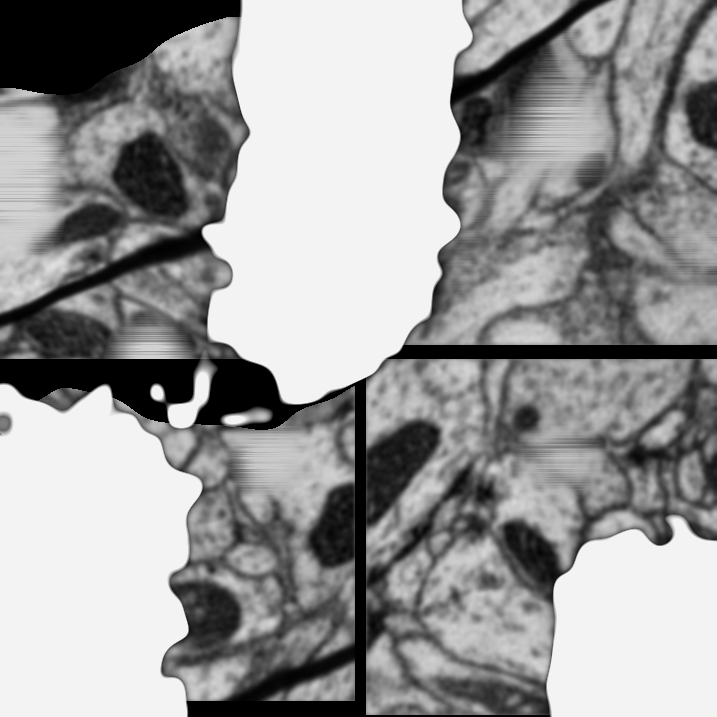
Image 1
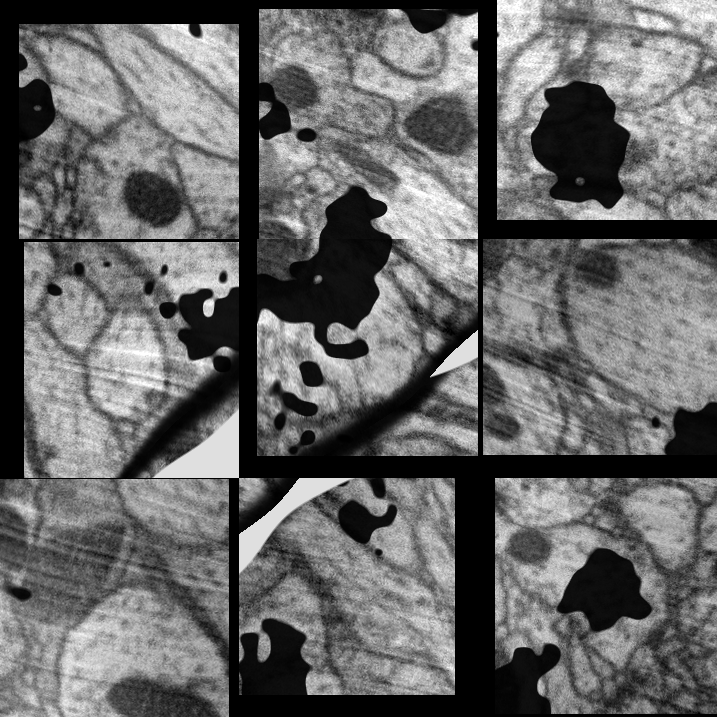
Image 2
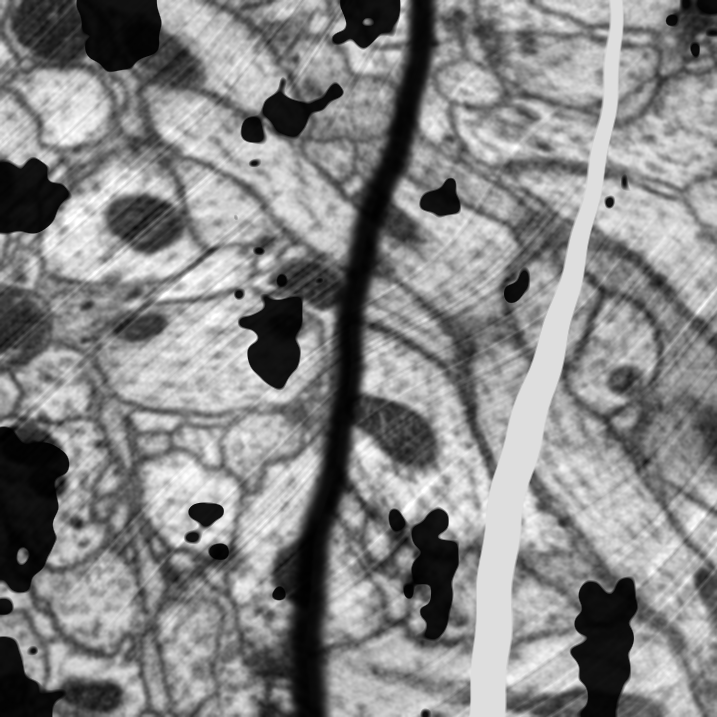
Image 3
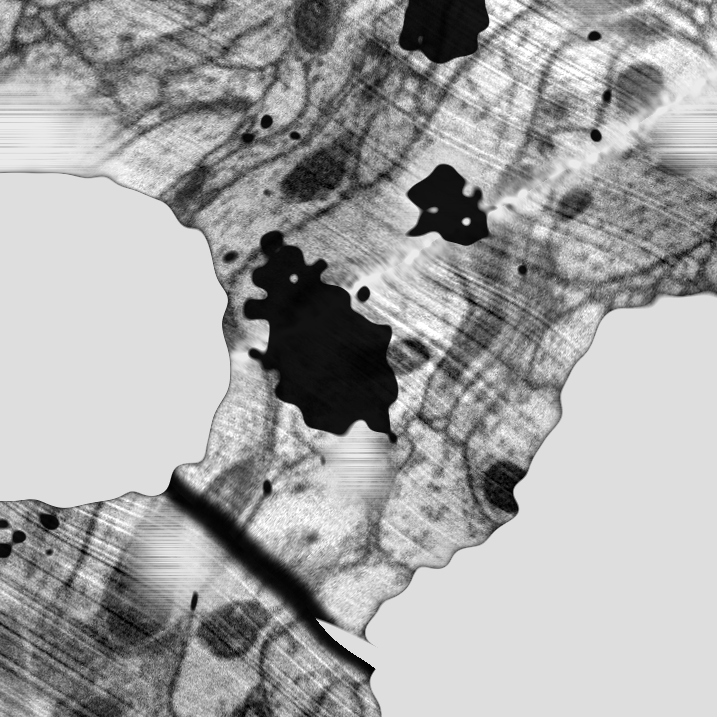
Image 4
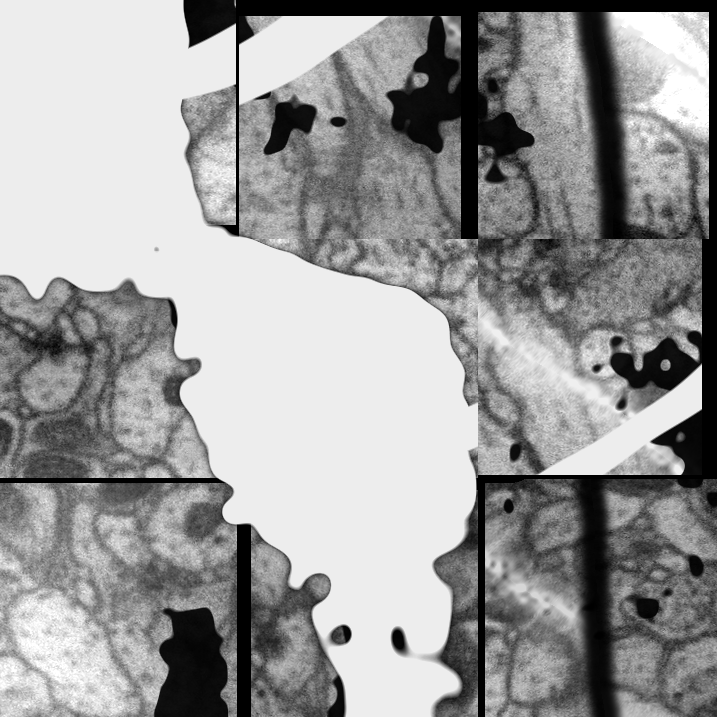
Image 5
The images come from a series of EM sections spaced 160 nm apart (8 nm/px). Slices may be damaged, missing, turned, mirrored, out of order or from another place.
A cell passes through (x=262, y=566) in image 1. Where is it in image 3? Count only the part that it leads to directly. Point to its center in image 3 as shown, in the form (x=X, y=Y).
(x=466, y=83)

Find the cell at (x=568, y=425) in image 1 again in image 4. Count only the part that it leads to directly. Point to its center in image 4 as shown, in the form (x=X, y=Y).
(x=632, y=212)

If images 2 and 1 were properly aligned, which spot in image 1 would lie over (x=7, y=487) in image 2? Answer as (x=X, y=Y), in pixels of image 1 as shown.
(x=142, y=289)

